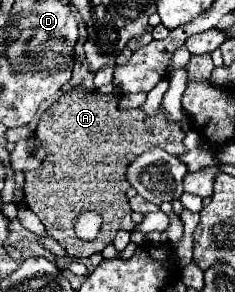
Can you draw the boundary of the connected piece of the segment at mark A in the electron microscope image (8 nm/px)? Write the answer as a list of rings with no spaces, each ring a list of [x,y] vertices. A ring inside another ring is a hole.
[[[73,87],[41,115],[39,127],[35,129],[49,155],[39,169],[25,173],[25,203],[73,259],[87,259],[93,253],[101,253],[113,243],[117,231],[135,229],[131,221],[133,211],[125,195],[129,189],[127,165],[135,157],[153,147],[165,149],[171,155],[187,153],[183,145],[185,133],[179,123],[167,119],[163,109],[147,115],[141,109],[121,109],[119,99],[119,93],[103,95],[97,89]],[[83,211],[97,211],[103,217],[103,227],[95,241],[67,239],[75,237],[73,217]]]

